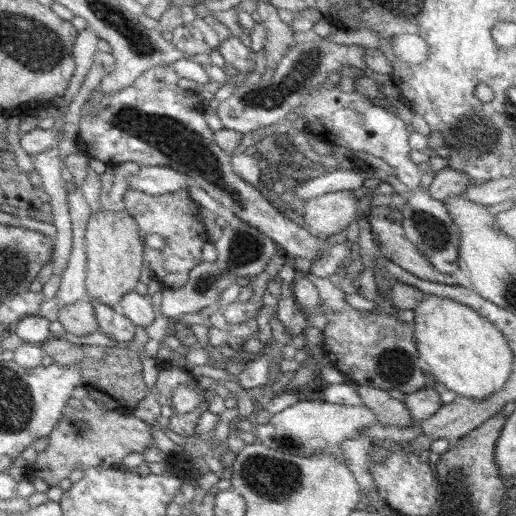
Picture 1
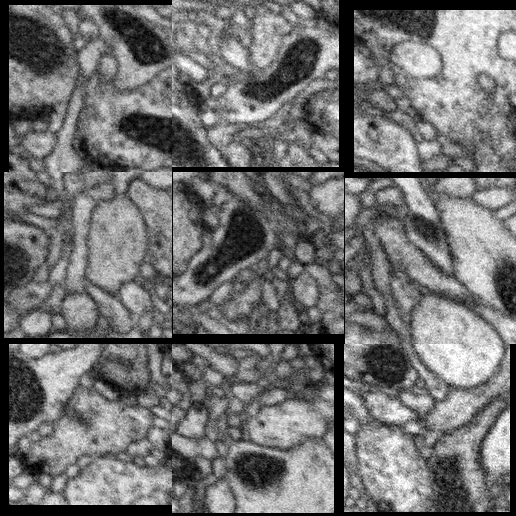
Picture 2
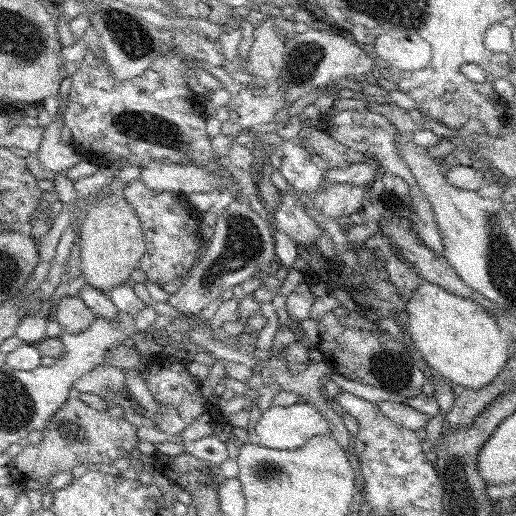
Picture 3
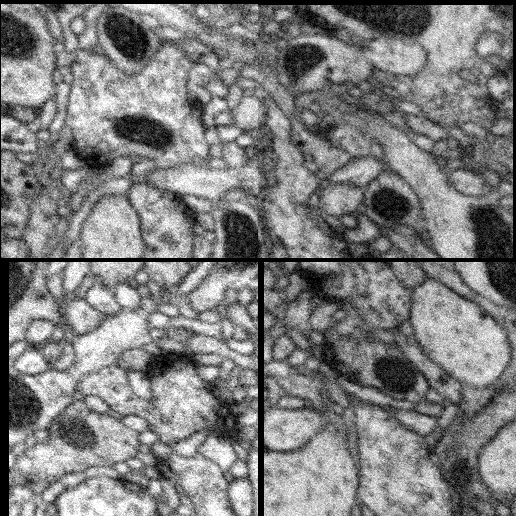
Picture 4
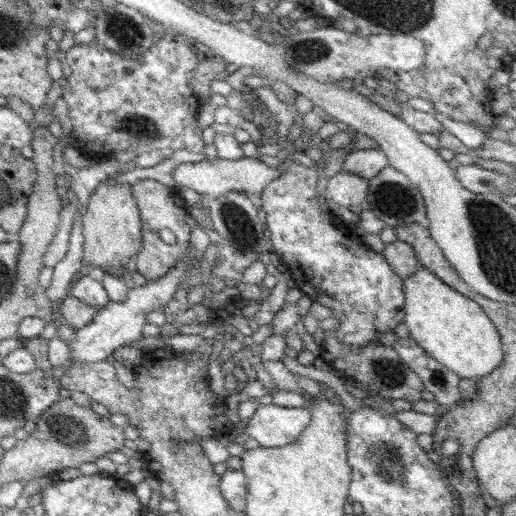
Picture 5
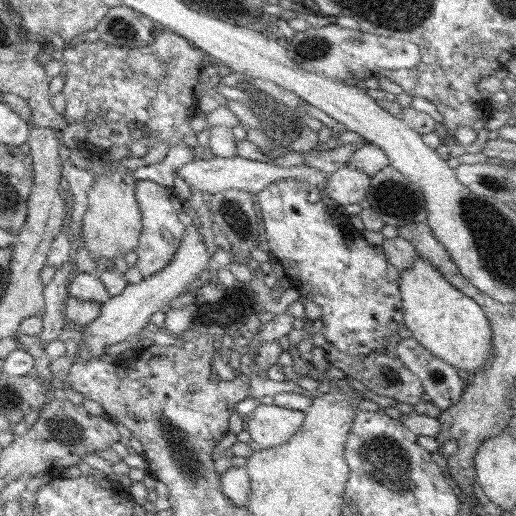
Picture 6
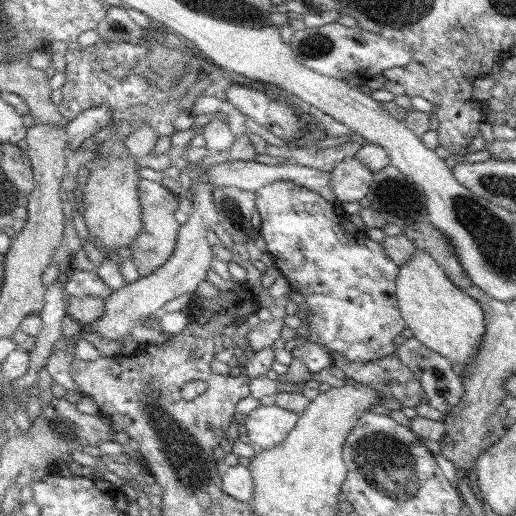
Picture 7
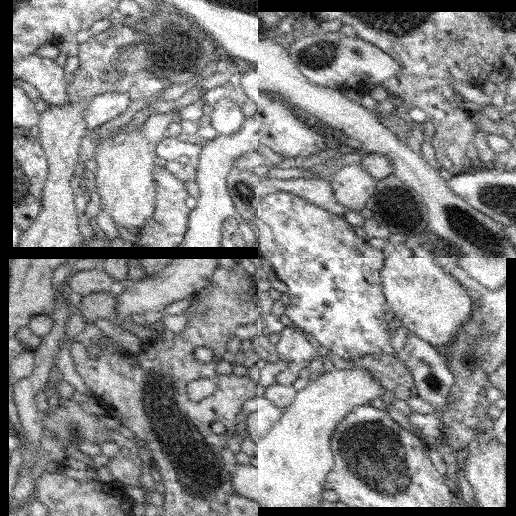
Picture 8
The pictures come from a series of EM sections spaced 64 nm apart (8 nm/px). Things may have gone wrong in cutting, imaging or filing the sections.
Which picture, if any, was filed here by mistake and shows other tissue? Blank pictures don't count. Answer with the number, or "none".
none

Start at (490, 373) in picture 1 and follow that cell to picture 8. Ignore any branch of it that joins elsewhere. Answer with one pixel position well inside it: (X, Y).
(432, 306)

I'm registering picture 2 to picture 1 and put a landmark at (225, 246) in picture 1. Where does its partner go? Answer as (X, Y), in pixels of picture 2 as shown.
(226, 235)

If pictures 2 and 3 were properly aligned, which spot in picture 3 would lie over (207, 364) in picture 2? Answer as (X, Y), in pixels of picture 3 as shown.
(218, 367)

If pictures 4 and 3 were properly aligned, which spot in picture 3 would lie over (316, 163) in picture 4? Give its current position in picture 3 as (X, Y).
(319, 159)

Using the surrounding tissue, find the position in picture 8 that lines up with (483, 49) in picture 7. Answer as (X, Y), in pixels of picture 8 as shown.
(482, 61)

